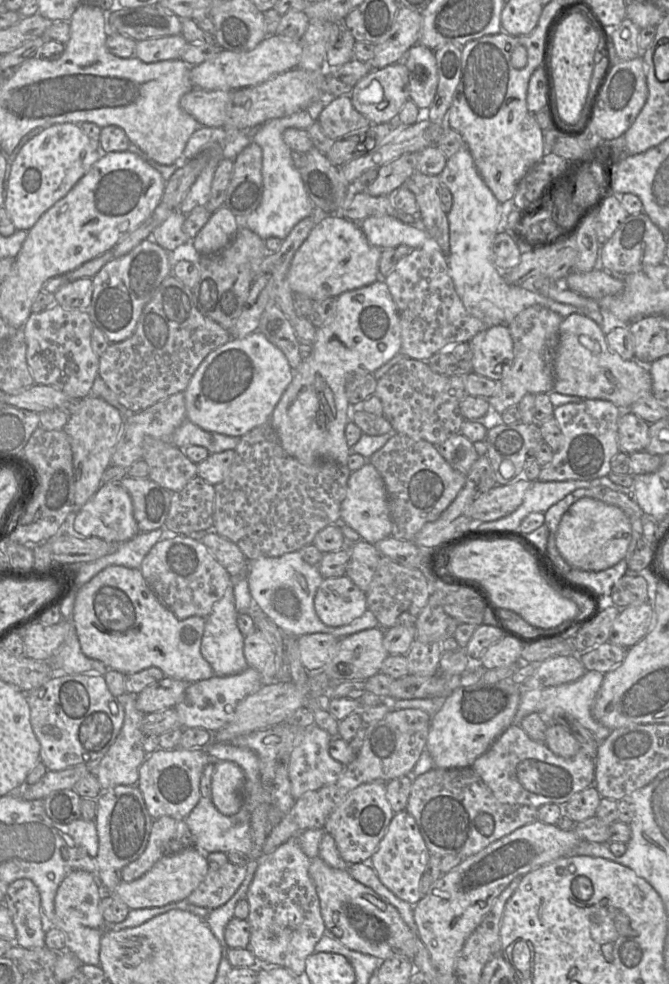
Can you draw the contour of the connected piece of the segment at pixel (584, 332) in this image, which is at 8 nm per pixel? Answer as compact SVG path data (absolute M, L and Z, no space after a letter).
M579 314L564 318L559 327L559 342L554 360L553 390L562 395L600 399L625 411L641 397L652 393L652 379L647 365L623 360L613 352L606 335L593 320Z

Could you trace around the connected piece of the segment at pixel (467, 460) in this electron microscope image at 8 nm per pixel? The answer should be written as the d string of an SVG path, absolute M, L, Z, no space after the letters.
M461 433L451 435L436 448L449 465L463 475L468 474L479 457L474 444Z

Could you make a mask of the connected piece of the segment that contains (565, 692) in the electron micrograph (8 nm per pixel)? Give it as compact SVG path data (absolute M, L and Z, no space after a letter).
M590 670L586 671L586 673L577 680L558 686L534 690L521 688L521 698L512 724L520 725L521 720L533 712L539 713L545 718L551 717L552 715L569 714L583 727L591 731L595 738L601 742L608 737L612 730L600 724L593 718L591 708L603 679L603 673Z

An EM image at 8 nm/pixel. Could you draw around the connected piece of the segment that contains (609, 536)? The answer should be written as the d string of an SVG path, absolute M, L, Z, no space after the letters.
M583 497L573 503L562 516L555 542L560 555L571 567L602 571L625 558L631 538L631 523L621 508L601 500Z

